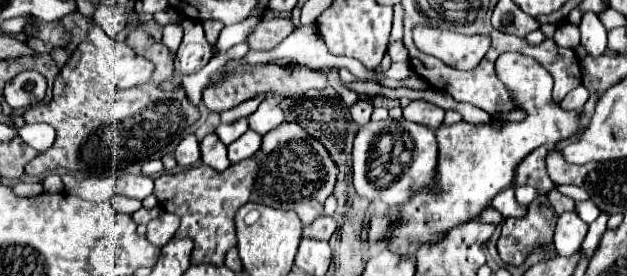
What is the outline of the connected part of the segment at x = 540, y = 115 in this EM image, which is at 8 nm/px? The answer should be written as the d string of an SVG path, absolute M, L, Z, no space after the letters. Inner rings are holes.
M504 53L496 61L496 71L500 73L500 79L506 83L506 87L512 91L518 107L528 111L528 117L520 123L508 123L500 131L494 131L486 125L470 125L464 121L446 127L442 125L444 109L424 99L414 99L408 107L404 107L404 119L436 129L438 163L434 185L410 195L410 199L398 209L398 225L388 217L370 217L370 243L390 239L388 247L402 259L406 259L406 255L412 255L412 245L420 247L422 243L438 243L438 239L442 239L446 231L476 219L492 201L492 197L512 183L516 165L532 149L540 145L552 147L580 129L578 111L562 111L560 105L552 101L550 73L540 63L522 53Z

